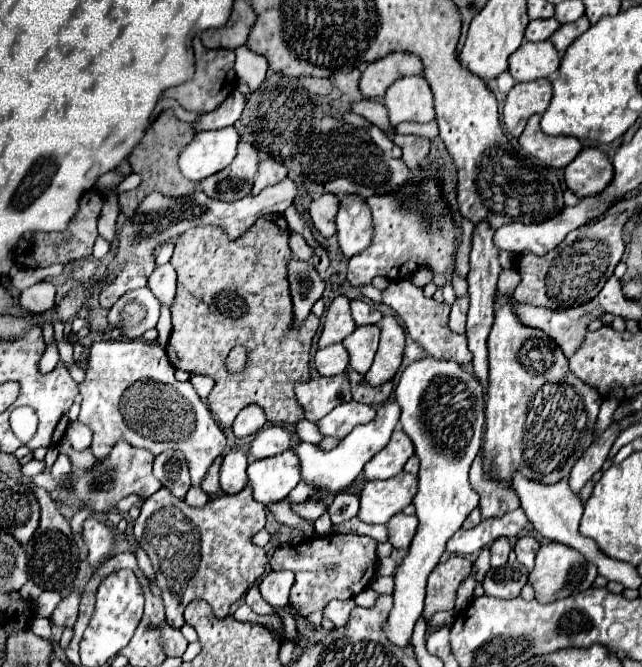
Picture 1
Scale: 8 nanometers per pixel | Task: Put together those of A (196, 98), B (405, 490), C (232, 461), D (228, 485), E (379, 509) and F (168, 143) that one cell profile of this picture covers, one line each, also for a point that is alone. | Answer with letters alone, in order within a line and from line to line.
A
B E
C D
F

